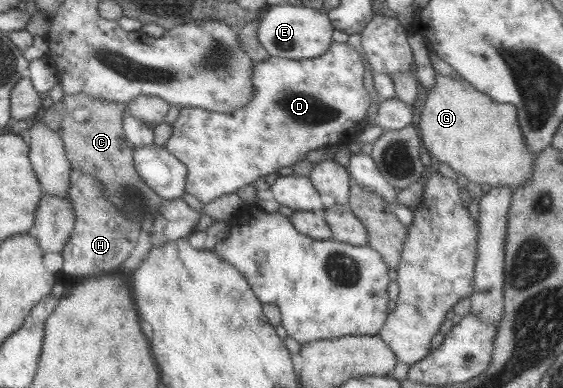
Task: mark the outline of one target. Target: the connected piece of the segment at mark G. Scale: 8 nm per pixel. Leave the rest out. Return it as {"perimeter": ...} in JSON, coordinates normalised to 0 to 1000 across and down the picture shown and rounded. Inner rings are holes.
{"perimeter":[[[774,183],[773,216],[758,237],[742,332],[750,374],[764,399],[798,425],[808,446],[826,451],[835,469],[867,472],[872,482],[908,479],[915,487],[941,459],[954,394],[945,394],[934,376],[917,276],[909,265],[883,265],[822,201],[803,201]]]}

